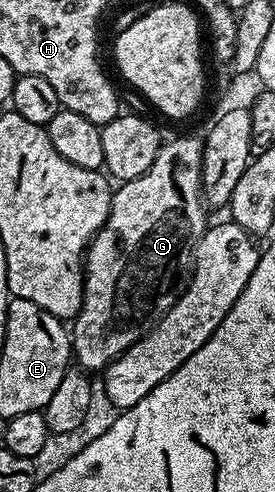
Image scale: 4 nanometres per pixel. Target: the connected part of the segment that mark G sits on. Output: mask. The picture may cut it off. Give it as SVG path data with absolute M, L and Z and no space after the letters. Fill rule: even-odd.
M199 136L165 140L148 170L138 175L138 179L115 186L106 223L88 245L82 307L70 325L74 361L79 368L85 371L107 369L115 357L121 357L135 341L145 337L176 301L178 293L172 288L193 264L196 245L210 224L200 187L203 150L204 142Z

